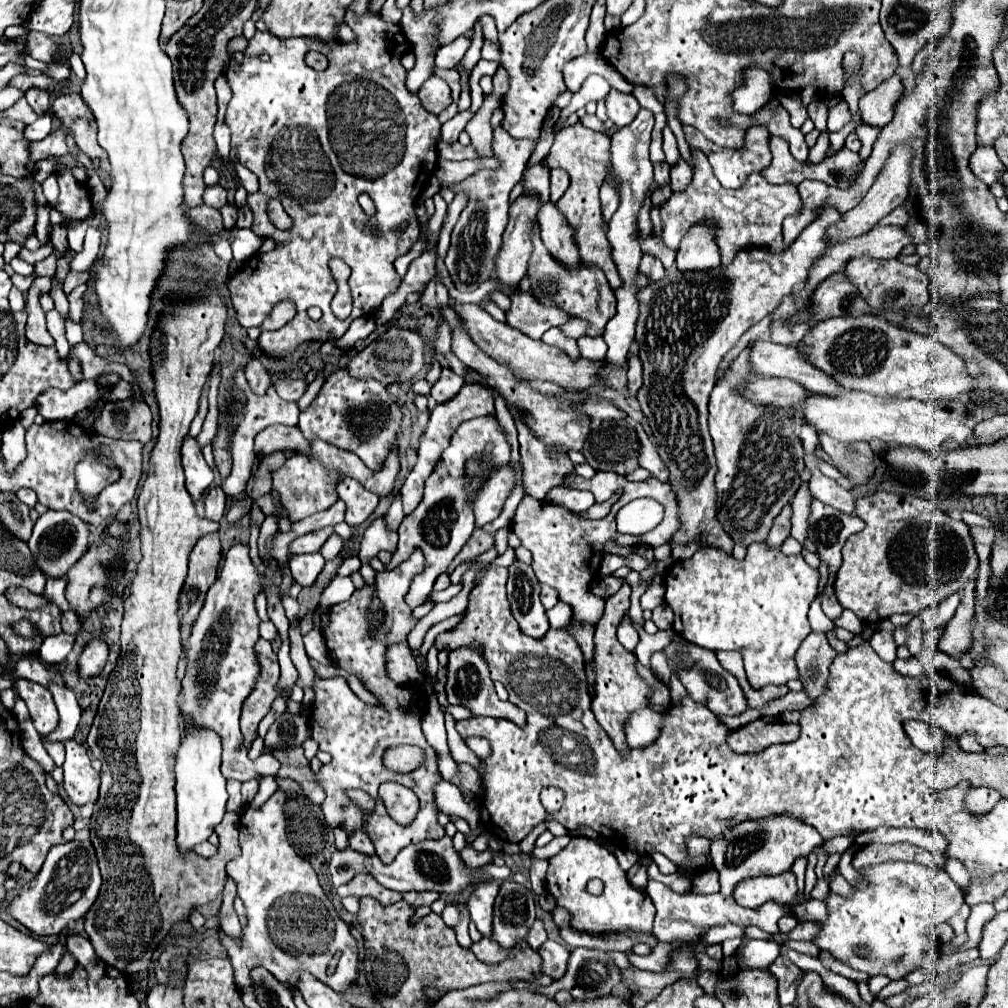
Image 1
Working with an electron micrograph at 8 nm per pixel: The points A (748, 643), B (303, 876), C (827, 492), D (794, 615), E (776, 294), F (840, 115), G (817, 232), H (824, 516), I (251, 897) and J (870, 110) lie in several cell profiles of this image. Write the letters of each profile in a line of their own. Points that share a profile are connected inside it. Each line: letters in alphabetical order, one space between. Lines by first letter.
A D
B I
C
E G
F
H
J

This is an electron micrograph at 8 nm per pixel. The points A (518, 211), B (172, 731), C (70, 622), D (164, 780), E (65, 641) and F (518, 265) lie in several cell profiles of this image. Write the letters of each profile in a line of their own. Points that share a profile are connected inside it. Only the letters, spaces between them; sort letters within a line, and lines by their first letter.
A F
B D
C
E

